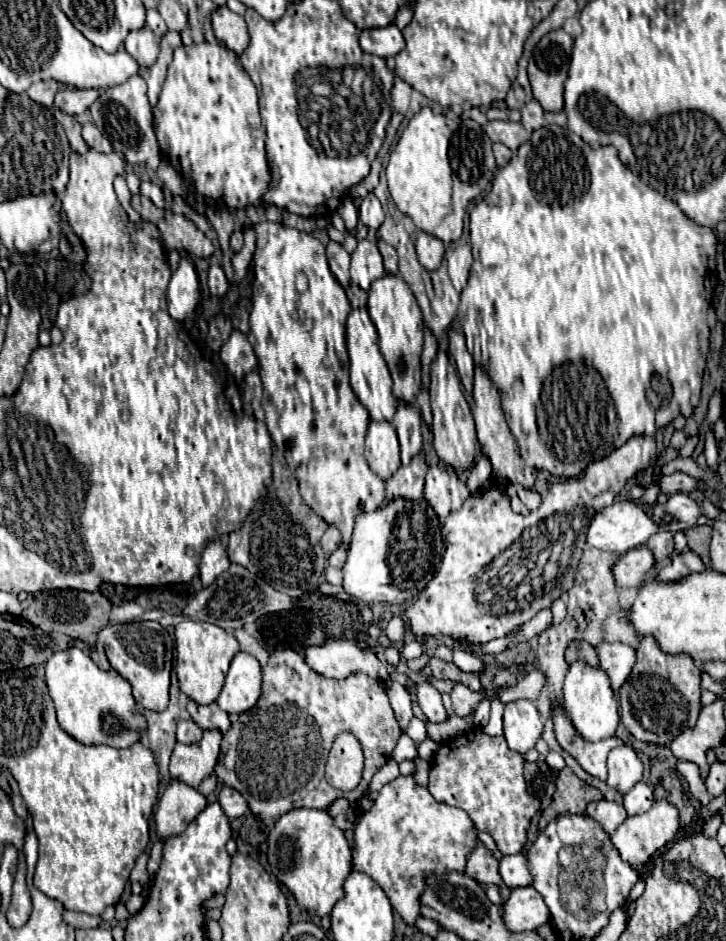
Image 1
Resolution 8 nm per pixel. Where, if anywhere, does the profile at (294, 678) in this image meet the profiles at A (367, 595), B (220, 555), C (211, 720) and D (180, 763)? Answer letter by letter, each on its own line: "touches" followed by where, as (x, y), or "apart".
A: apart
B: apart
C: touches (230, 726)
D: touches (218, 753)

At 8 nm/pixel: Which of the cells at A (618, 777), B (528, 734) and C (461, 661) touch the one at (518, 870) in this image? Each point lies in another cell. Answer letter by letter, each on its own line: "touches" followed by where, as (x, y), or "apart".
A: apart
B: apart
C: apart

